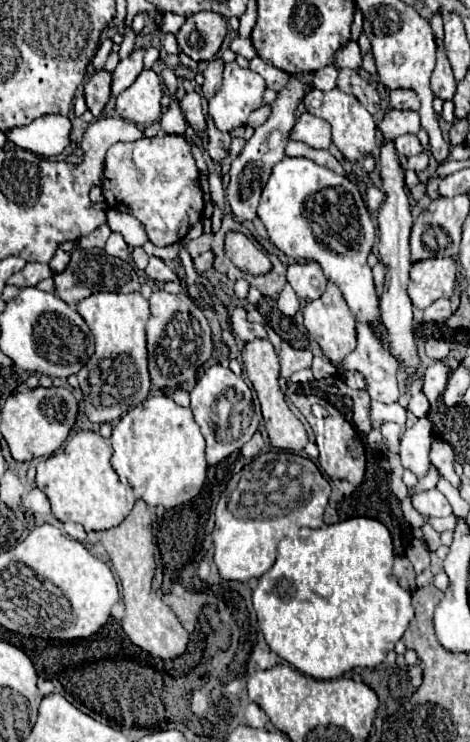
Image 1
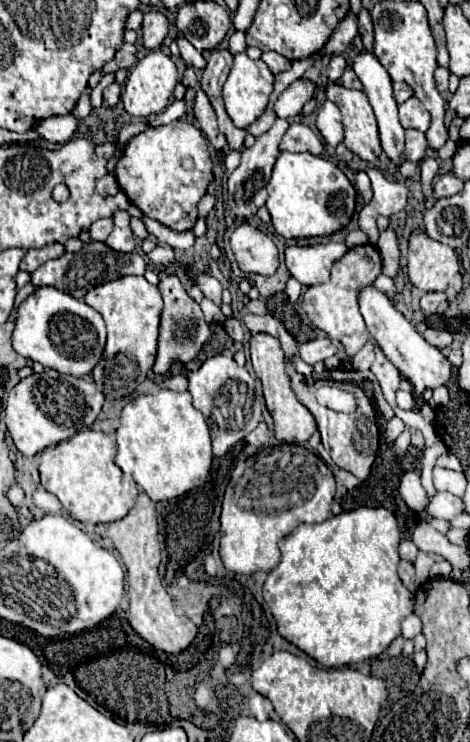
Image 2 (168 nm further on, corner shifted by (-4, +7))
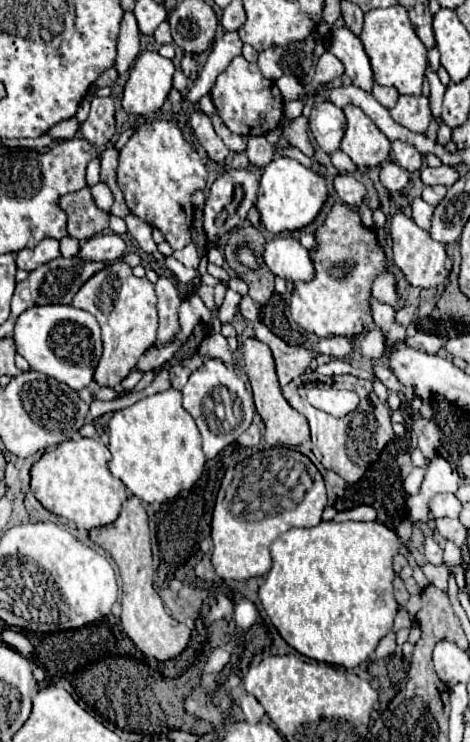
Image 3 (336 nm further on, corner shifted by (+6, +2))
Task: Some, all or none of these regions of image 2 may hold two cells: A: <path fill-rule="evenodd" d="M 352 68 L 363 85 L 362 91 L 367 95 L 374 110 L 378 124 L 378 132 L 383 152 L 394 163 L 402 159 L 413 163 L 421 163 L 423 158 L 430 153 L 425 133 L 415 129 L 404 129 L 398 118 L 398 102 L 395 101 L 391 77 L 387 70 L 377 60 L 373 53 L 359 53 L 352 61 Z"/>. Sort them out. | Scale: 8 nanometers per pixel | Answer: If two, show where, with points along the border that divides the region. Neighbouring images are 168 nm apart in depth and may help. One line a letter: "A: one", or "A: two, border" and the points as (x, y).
A: two, border (406, 129), (404, 143), (403, 157)

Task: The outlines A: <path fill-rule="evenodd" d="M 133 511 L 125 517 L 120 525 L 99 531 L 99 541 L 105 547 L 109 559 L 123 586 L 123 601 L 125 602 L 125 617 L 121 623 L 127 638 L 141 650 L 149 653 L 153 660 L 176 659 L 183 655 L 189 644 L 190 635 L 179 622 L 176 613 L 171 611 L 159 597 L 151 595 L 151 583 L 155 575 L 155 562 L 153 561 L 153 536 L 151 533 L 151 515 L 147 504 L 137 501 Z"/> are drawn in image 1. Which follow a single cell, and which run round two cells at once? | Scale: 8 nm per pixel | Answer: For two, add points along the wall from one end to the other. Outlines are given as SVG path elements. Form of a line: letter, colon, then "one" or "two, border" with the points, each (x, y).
A: one

